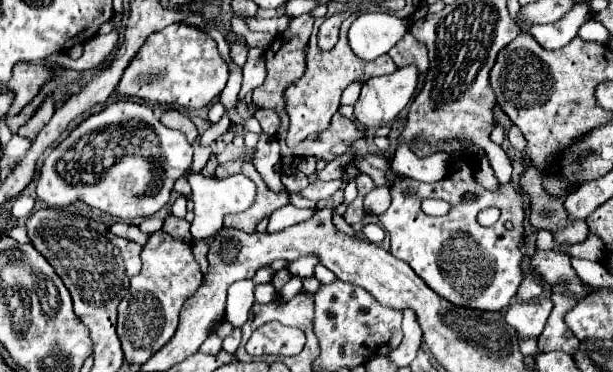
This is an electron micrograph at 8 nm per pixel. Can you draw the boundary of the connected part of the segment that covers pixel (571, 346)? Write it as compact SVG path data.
M551 296L555 308L551 312L546 325L543 330L543 334L539 336L539 350L541 352L553 352L553 350L563 350L567 354L575 352L575 348L579 348L579 340L575 340L573 332L569 330L563 316L565 316L565 310L573 308L573 304L577 302L577 298L567 298L567 296Z

